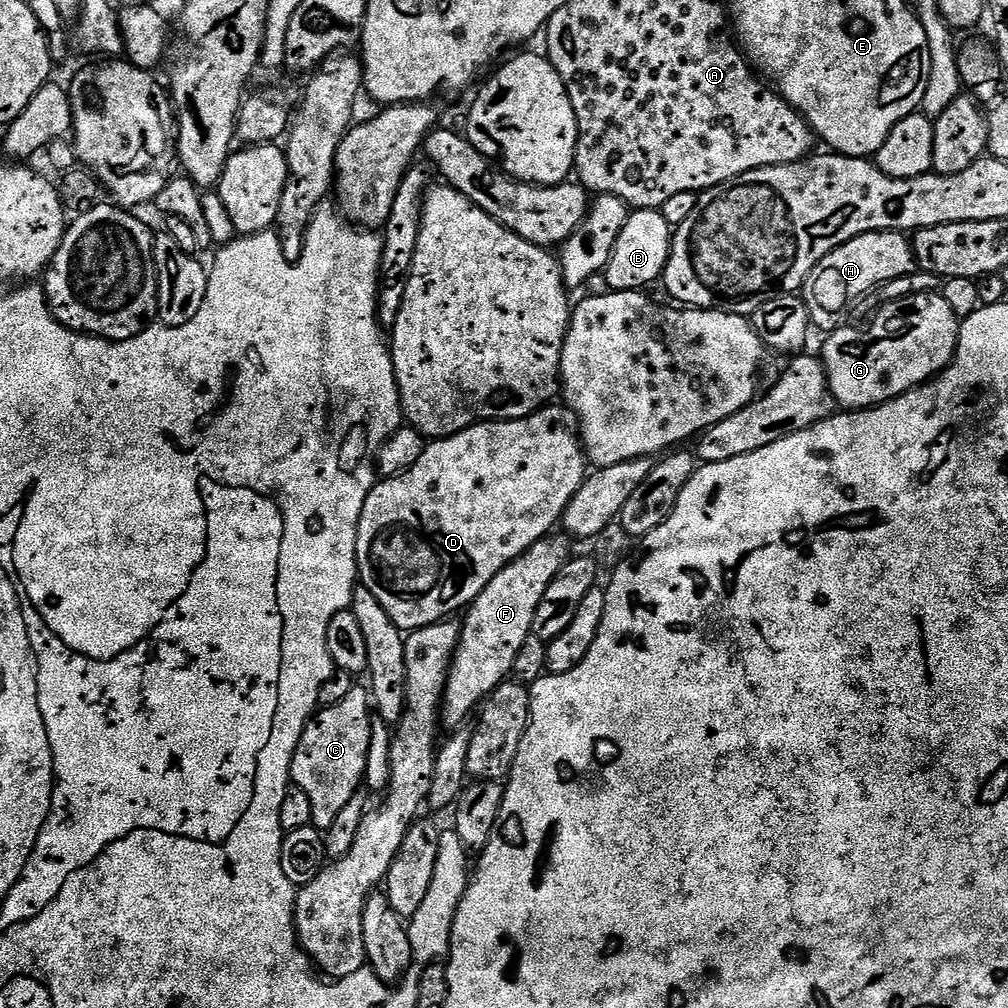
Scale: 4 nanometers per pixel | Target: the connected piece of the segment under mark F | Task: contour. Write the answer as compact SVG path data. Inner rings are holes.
M556 535L545 536L543 540L527 548L517 560L507 564L463 613L465 616L460 624L460 641L448 671L444 702L440 705L440 718L445 729L455 730L461 727L467 721L464 719L472 711L473 715L487 700L488 695L512 676L514 658L518 650L522 650L522 642L526 642L526 638L532 635L534 610L538 610L538 602L542 602L542 594L546 594L546 589L550 587L550 582L554 582L558 570L562 570L562 566L566 566L570 559L567 544L569 541L563 535L560 535L561 537Z

